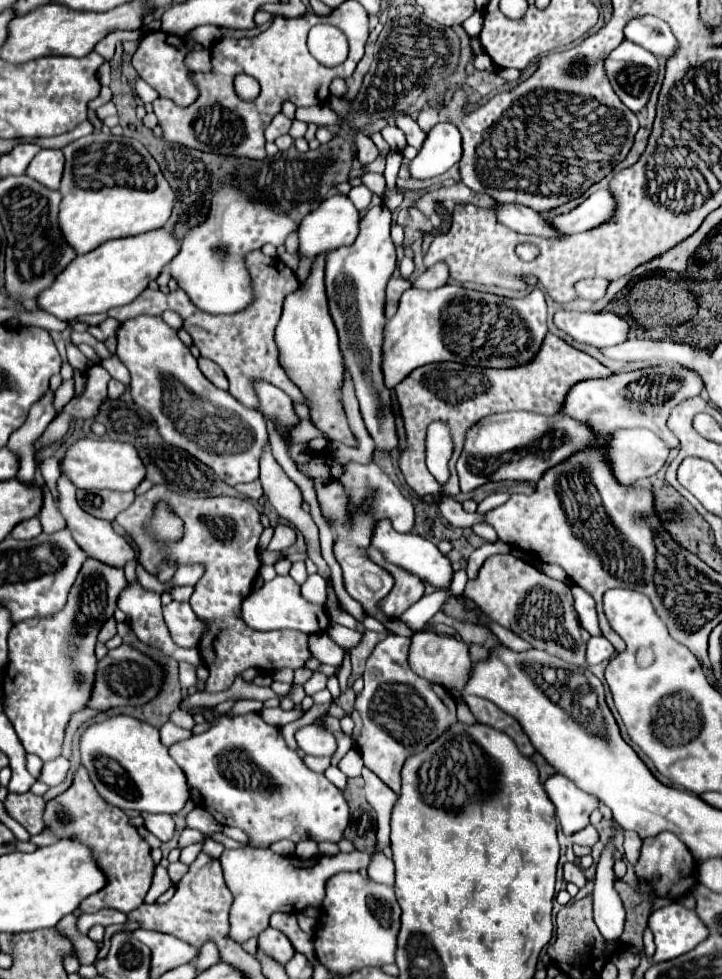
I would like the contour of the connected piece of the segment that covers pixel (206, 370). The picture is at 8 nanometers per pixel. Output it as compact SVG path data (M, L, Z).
M199 357L199 369L201 369L201 373L203 373L213 385L217 385L219 389L227 389L227 387L229 387L223 369L221 369L217 363L213 363L211 359Z

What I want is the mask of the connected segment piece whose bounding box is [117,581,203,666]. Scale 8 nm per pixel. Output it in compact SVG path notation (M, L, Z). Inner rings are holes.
M133 581L133 583L129 583L129 585L121 591L119 601L117 601L117 609L121 609L121 611L129 617L131 625L135 627L133 633L139 637L139 641L147 643L147 645L153 647L153 649L159 649L165 657L171 657L171 659L175 659L177 663L187 661L187 663L191 663L191 665L194 666L203 664L199 648L179 649L173 642L173 639L169 637L169 629L167 629L167 623L165 623L163 613L161 613L161 595L157 595L157 593L153 593L153 591L147 591L147 589L143 589L143 587L139 585L139 581Z

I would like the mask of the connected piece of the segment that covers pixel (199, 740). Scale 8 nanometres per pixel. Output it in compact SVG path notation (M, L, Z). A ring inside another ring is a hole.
M259 713L221 717L209 731L171 745L169 753L185 771L189 785L199 789L205 811L221 825L243 829L249 835L251 847L267 849L281 839L291 839L295 843L303 839L337 843L343 837L343 829L349 821L349 807L343 793L325 775L309 771L301 757L285 745L279 727L265 723Z

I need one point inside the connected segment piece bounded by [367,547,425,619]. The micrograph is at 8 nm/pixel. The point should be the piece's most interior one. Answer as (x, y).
(407, 587)

